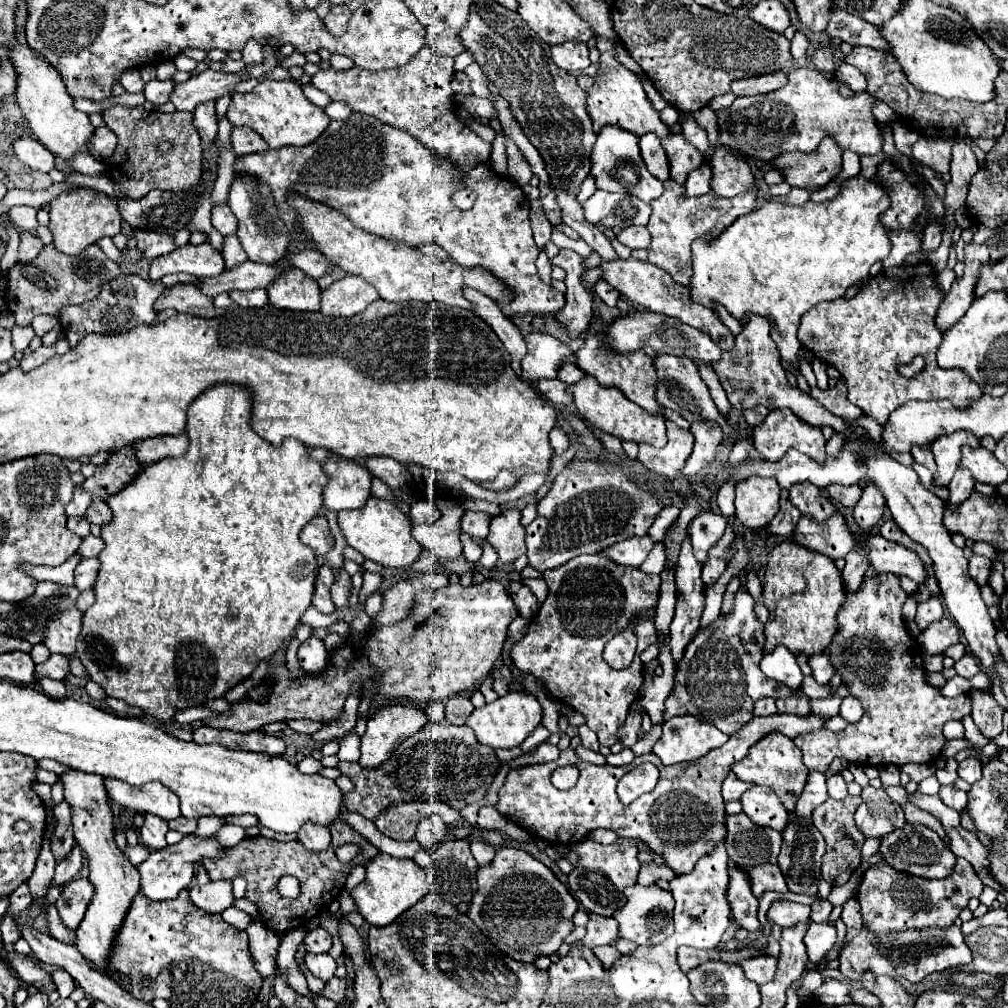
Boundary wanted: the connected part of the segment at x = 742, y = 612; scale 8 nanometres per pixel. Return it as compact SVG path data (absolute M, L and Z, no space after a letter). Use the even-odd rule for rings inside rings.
M737 539L737 557L731 565L727 565L725 573L711 585L705 597L705 611L699 619L701 627L699 635L687 645L685 657L677 667L675 685L665 701L665 719L675 715L693 715L703 723L711 723L725 733L733 733L747 723L747 707L753 707L753 697L787 697L795 691L787 691L787 687L779 687L779 683L765 679L761 675L761 647L763 647L763 623L757 621L753 613L755 599L749 591L739 589L735 595L735 609L729 617L719 617L721 601L727 583L731 577L745 569L745 543Z

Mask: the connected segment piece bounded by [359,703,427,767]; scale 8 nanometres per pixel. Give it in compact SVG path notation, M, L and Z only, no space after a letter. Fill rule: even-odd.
M399 703L375 711L367 719L367 731L361 737L359 763L363 767L379 767L403 739L417 733L425 723L425 711L413 705Z

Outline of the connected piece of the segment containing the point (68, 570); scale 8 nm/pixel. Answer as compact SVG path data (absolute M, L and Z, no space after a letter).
M73 555L67 563L59 565L59 567L37 567L37 565L31 565L31 563L23 563L21 569L29 575L35 577L35 581L55 581L55 583L63 583L63 585L71 585L73 583L73 571L79 563L79 555Z

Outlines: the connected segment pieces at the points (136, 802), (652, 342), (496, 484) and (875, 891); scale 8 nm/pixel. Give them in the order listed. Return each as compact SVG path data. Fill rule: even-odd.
M105 779L105 787L107 787L109 797L117 805L123 805L127 809L153 813L167 821L181 817L177 795L171 789L167 789L163 783L153 781L141 787L135 787L117 779Z
M633 311L627 317L615 319L611 325L607 325L605 335L607 335L605 345L613 347L617 351L637 351L637 349L643 349L643 347L651 347L653 351L665 351L665 353L671 353L671 355L689 357L693 363L703 361L703 363L709 363L709 365L719 361L721 355L723 355L721 347L709 335L703 335L703 331L681 323L679 319L659 315L659 313L653 313L653 311L643 311L643 313Z
M503 471L503 475L497 475L497 479L493 483L483 483L483 487L495 489L495 491L501 491L501 489L511 487L511 485L515 485L515 477L509 471Z
M957 859L953 875L947 879L923 879L893 869L885 861L867 869L857 899L861 903L863 923L871 933L891 933L901 929L923 929L923 927L951 927L959 917L961 909L967 907L969 899L983 893L983 883L975 875L975 869L965 859Z

